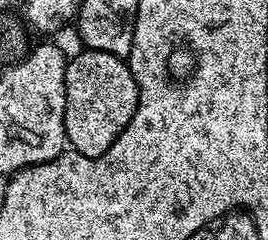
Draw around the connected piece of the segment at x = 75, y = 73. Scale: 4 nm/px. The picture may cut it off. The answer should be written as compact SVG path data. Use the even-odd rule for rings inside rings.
M85 48L66 61L65 141L72 149L98 158L127 128L136 107L137 85L126 59Z

